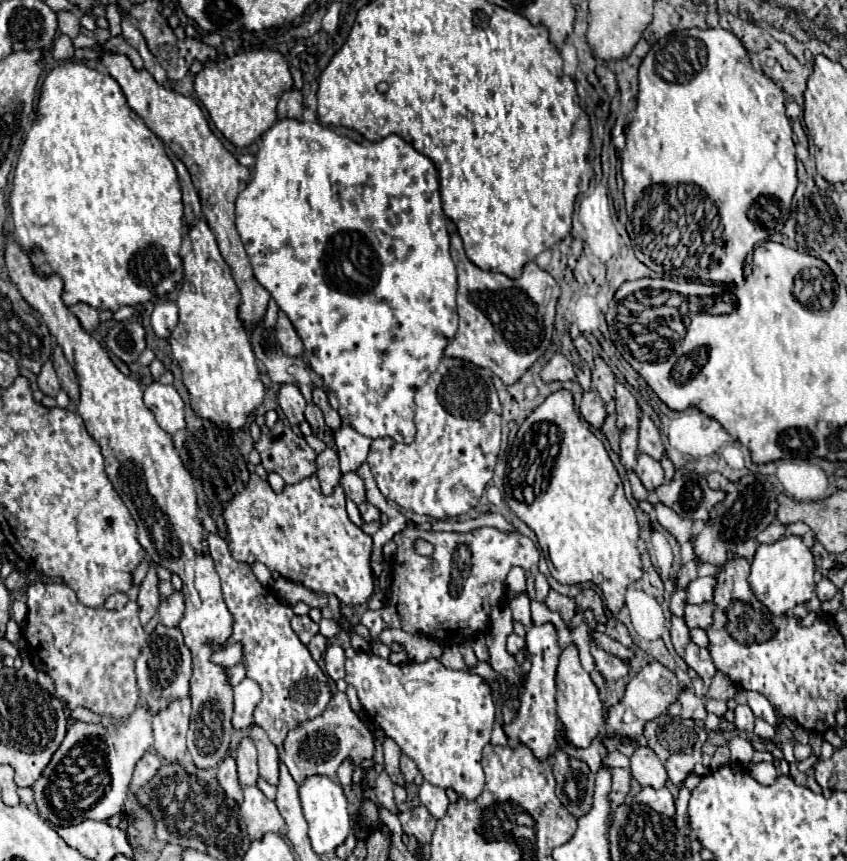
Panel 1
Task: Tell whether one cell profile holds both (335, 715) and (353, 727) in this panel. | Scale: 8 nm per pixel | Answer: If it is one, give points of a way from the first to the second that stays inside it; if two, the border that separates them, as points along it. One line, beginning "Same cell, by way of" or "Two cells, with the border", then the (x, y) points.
Same cell, by way of (346, 721)

